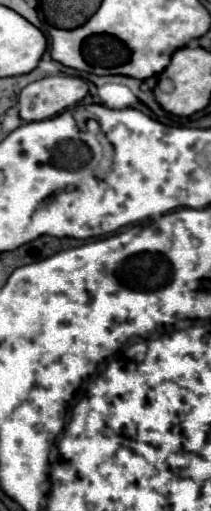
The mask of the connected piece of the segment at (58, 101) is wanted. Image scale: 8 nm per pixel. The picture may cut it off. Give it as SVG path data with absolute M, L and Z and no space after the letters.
M56 75L26 85L20 93L18 111L24 121L50 119L68 107L74 107L88 93L88 85L80 77Z

